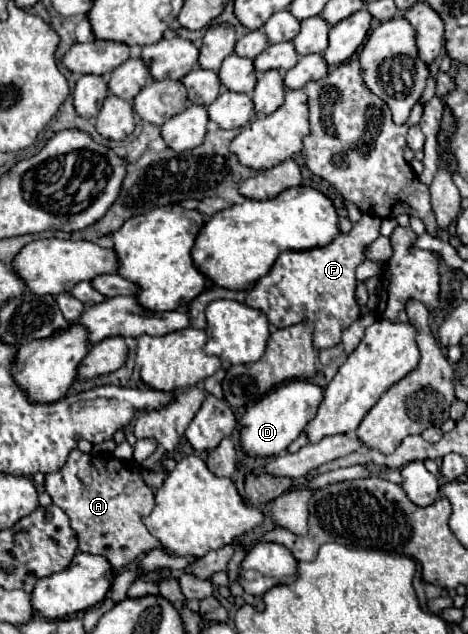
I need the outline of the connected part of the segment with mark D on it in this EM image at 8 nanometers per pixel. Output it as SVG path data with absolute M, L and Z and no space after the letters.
M290 380L270 390L262 400L246 410L242 418L242 448L250 456L274 456L282 454L290 442L294 442L316 416L318 406L324 398L324 388L308 380Z

